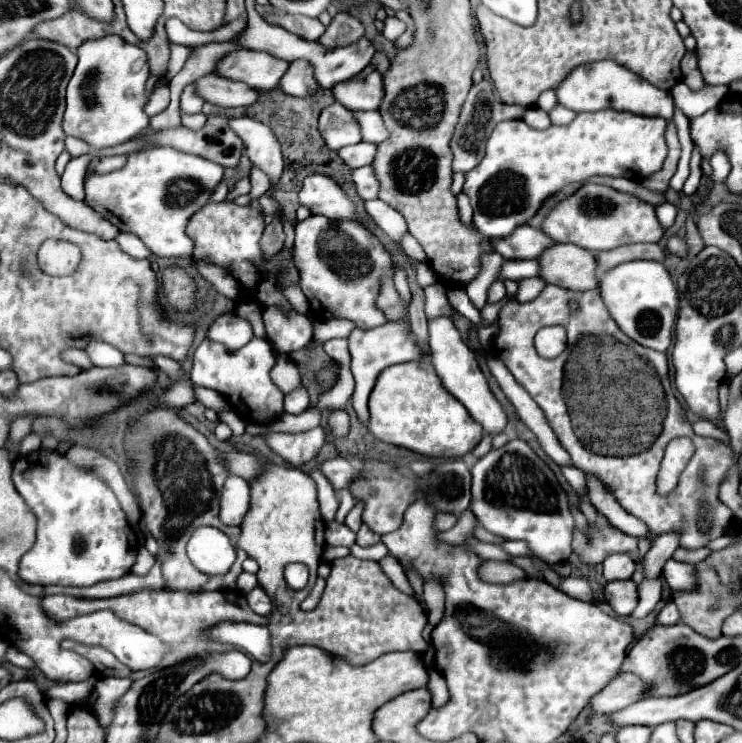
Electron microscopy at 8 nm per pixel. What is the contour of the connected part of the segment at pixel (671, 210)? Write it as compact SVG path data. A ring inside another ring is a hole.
M662 203L662 205L656 207L656 215L658 215L660 225L666 229L666 227L670 227L670 225L674 223L674 219L676 219L676 207L674 207L672 203Z

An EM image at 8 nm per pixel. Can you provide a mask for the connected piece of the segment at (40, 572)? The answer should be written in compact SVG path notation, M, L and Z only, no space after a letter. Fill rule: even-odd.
M38 449L28 455L20 455L14 461L12 481L16 485L16 491L22 495L26 505L34 511L38 517L38 537L34 547L22 557L18 575L26 583L36 585L94 585L108 579L118 579L126 575L134 561L138 551L138 535L130 529L126 515L112 493L112 489L90 469L82 469L66 459L66 455L58 451L46 451ZM40 455L38 461L28 461L24 457Z

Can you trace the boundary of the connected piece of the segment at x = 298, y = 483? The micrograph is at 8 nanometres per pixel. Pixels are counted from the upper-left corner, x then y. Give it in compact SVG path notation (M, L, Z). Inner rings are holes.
M268 465L266 473L250 485L252 489L252 505L242 521L242 533L238 539L238 547L244 549L252 559L256 559L258 565L270 565L272 573L284 573L284 567L288 563L306 563L310 569L310 577L314 577L314 585L317 579L317 569L324 551L324 521L318 511L318 499L316 499L316 483L300 469L294 467L282 467L282 465Z

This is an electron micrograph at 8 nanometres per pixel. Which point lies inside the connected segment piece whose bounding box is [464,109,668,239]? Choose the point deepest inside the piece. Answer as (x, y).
(522, 167)

